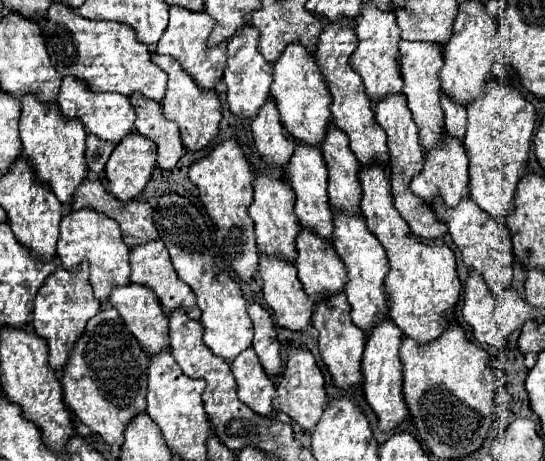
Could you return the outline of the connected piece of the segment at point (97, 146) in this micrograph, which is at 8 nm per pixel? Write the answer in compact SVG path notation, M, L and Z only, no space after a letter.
M88 136L86 138L86 160L88 160L88 168L94 174L102 174L104 172L104 164L108 162L108 156L112 154L114 146L108 142L98 140L96 136Z

